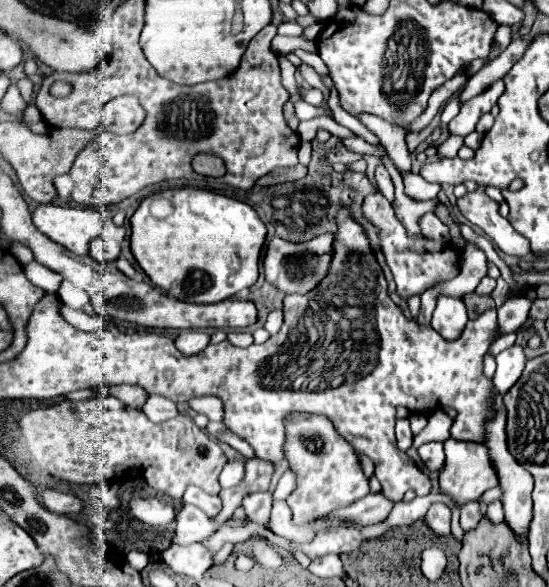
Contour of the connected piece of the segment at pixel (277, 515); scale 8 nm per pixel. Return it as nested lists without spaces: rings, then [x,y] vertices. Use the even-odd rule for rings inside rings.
[[[276,501],[272,507],[270,521],[266,525],[272,533],[283,536],[289,540],[305,543],[311,541],[314,530],[309,526],[297,526],[292,520],[292,511],[286,501]]]

